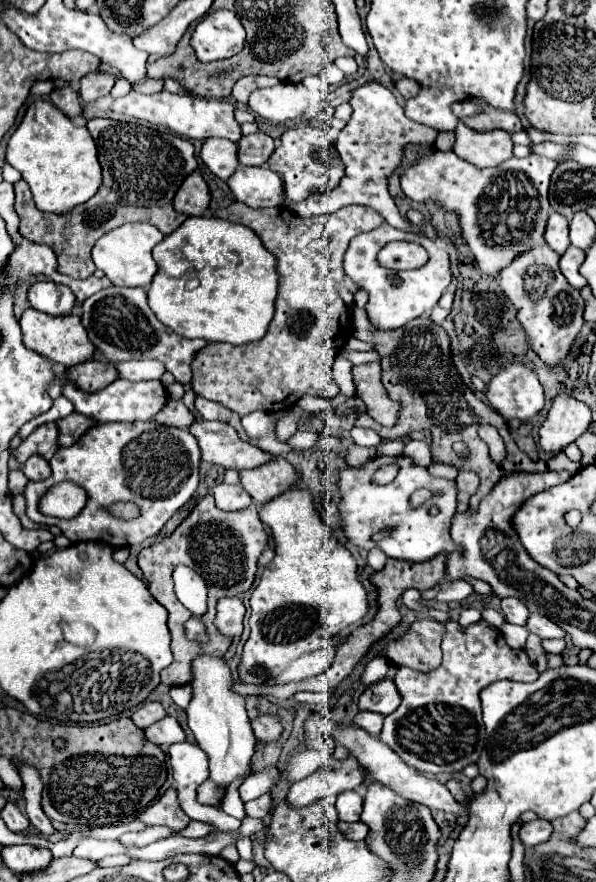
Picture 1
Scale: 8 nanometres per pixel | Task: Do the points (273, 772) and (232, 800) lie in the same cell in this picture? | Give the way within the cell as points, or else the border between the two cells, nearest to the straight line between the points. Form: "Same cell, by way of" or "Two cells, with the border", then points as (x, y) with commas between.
Two cells, with the border (245, 803), (240, 798), (239, 787), (250, 774), (253, 774)

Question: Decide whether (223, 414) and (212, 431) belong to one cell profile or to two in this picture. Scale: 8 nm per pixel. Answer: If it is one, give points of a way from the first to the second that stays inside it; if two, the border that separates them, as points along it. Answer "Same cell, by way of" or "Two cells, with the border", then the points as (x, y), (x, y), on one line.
Two cells, with the border (203, 419), (229, 424), (236, 429), (238, 436), (244, 442), (257, 445)

